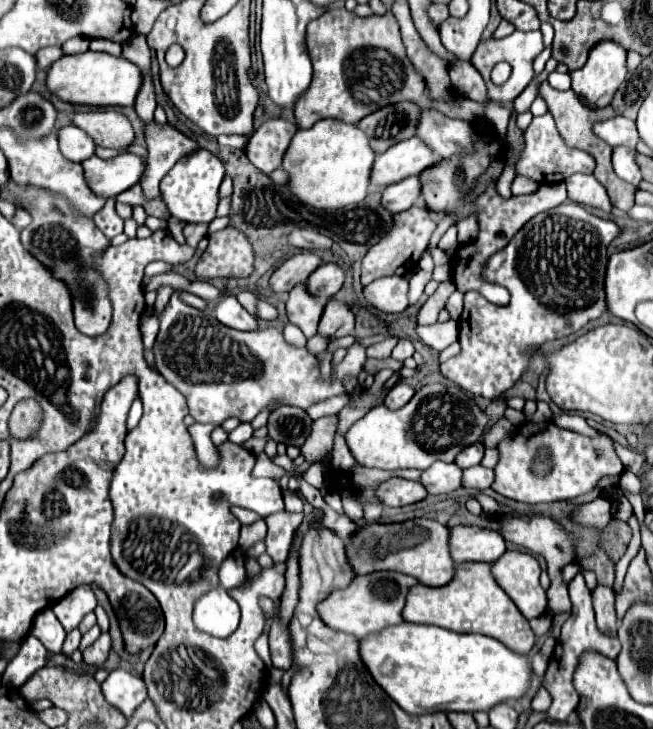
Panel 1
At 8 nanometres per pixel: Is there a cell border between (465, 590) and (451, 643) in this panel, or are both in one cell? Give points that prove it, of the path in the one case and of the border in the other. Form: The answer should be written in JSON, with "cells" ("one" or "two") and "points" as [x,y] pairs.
{"cells":"two","points":[[404,621],[440,626],[456,633],[484,634],[499,640],[501,644],[507,645],[507,648],[510,648],[517,654],[527,655]]}

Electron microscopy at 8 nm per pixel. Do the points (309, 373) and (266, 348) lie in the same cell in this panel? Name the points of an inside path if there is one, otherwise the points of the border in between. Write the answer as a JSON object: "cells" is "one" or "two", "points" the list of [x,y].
{"cells":"one","points":[[284,370]]}

